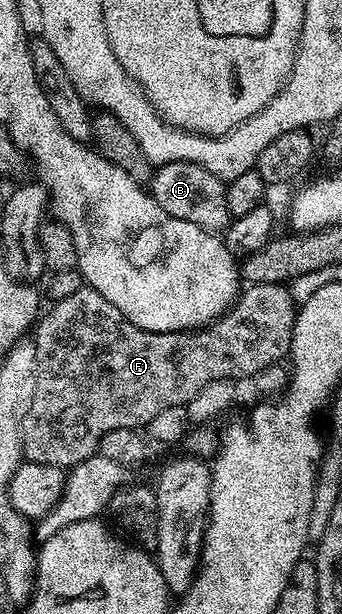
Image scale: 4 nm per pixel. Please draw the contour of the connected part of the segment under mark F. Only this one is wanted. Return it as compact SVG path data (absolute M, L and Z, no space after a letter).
M248 284L236 298L236 303L228 309L224 315L204 325L203 328L189 330L186 332L151 332L142 330L134 326L120 313L98 290L82 286L74 290L66 298L55 301L51 305L53 308L43 313L37 319L34 325L34 343L36 345L36 361L38 362L38 386L34 390L34 403L30 405L30 414L26 414L26 422L20 424L20 433L22 434L22 450L24 459L30 464L49 464L55 468L70 470L78 462L86 458L97 455L100 451L100 439L106 430L118 430L119 428L143 429L150 422L150 418L155 418L162 410L167 410L169 406L187 406L190 398L206 386L206 382L218 382L219 380L242 381L250 376L257 376L264 368L271 364L281 363L289 355L292 346L292 327L296 321L298 311L297 305L292 299L291 291L282 284Z

